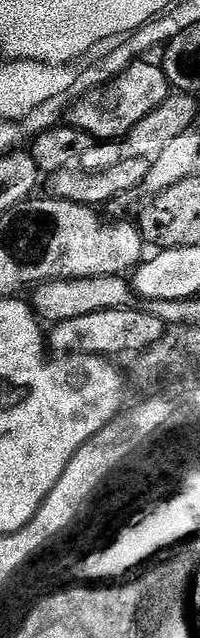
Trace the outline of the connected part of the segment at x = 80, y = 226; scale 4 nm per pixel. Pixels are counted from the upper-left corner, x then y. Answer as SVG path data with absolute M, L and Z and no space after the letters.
M31 196L26 199L29 206L42 206L46 214L50 214L50 222L54 222L54 242L50 242L50 254L38 262L38 266L30 266L30 270L22 270L22 282L26 286L26 274L34 283L41 284L55 278L95 278L96 276L122 276L133 271L143 261L142 246L144 239L141 229L130 222L110 222L102 226L102 218L93 205L82 205L80 203L67 202L57 196Z

